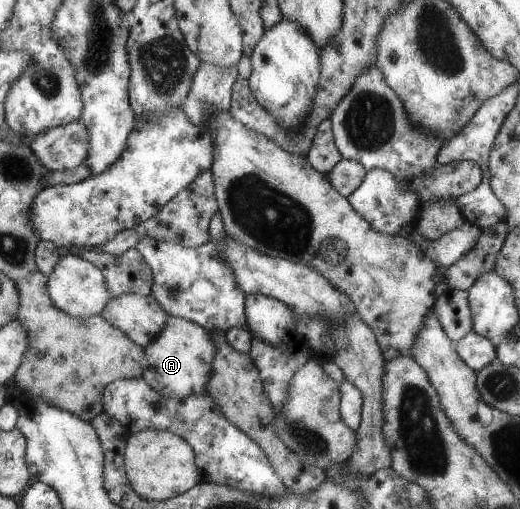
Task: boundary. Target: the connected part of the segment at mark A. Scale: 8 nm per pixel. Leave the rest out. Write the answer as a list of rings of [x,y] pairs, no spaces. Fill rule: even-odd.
[[[168,316],[160,333],[142,349],[140,377],[161,397],[182,400],[190,393],[205,393],[214,345],[209,333],[190,321]]]

